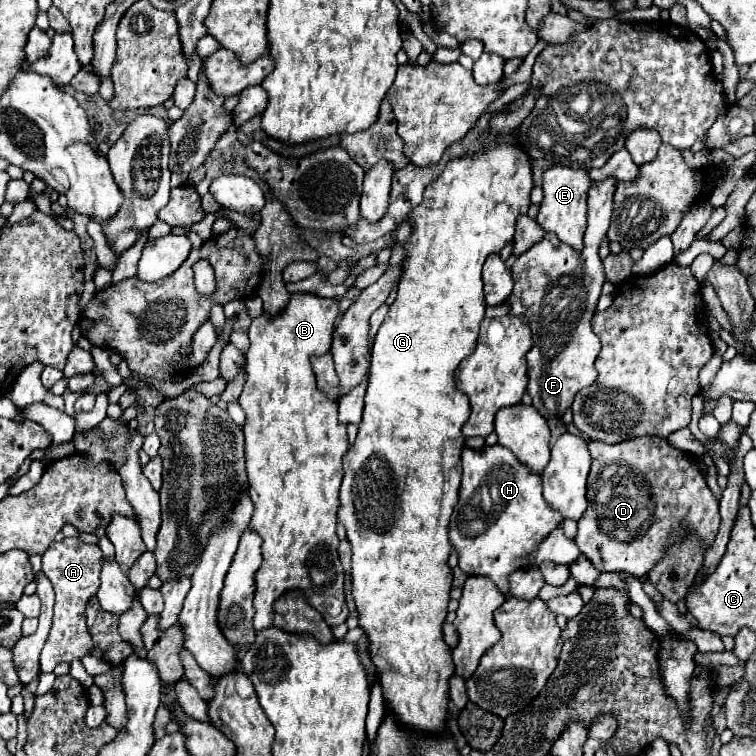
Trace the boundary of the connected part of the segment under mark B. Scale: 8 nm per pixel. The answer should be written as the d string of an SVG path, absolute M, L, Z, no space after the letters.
M294 293L290 297L288 307L284 309L284 313L280 313L278 317L266 317L260 315L252 321L248 335L250 335L250 349L246 353L246 373L248 379L244 383L244 391L238 399L238 403L242 405L244 413L246 413L246 425L244 425L244 437L246 437L246 471L248 471L248 479L250 479L250 497L254 501L254 515L252 515L252 523L250 529L254 529L262 539L262 565L254 577L256 581L256 595L254 595L254 629L266 629L268 625L272 625L274 619L274 603L280 599L280 595L284 595L286 591L304 591L306 593L306 601L310 601L310 605L324 617L324 621L334 627L346 621L348 617L348 607L344 601L344 571L342 571L341 562L338 561L338 537L336 537L336 513L338 513L338 489L342 483L342 457L348 451L348 435L346 435L346 427L338 421L338 409L336 409L336 401L330 401L328 397L324 397L324 393L320 393L320 389L316 387L316 377L312 371L312 363L310 357L314 355L322 355L330 351L330 343L332 343L332 333L334 333L334 321L338 317L338 303L336 299L324 299L318 295L306 295L306 293Z

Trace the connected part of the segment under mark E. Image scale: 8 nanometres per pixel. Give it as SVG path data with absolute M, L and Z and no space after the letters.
M554 165L544 173L544 201L540 205L538 223L548 233L554 233L562 243L570 245L572 249L582 251L582 237L586 231L586 197L592 181L588 181L588 173L584 169L570 169L562 165Z

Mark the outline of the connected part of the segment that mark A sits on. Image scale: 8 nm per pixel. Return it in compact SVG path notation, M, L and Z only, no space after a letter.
M66 537L60 543L52 543L42 555L42 571L52 581L56 591L54 623L40 657L40 671L50 673L60 661L74 661L90 655L94 641L86 625L86 605L100 587L100 559L102 551L98 545L86 545L76 537Z

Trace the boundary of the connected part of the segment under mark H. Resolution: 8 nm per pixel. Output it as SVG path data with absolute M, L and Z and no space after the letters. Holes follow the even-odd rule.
M484 445L482 449L464 447L462 469L460 501L450 521L450 541L460 555L458 567L468 575L490 577L500 593L506 593L506 577L520 569L526 555L562 523L560 513L544 501L542 477L520 465L514 453L502 445ZM468 509L474 509L476 517L468 519Z

